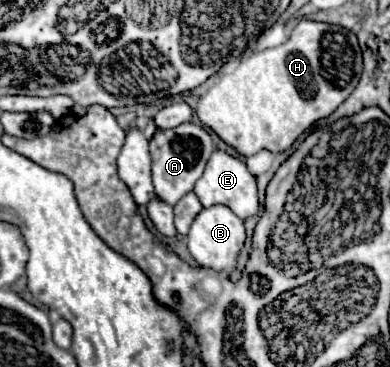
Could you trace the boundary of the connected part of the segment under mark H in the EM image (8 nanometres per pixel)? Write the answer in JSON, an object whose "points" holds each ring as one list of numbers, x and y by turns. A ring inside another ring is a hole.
{"points":[[301,20,291,32,289,40,277,48,261,50,251,58,245,58,231,74,223,74,217,84,199,100,197,116,203,126,211,128,225,144,235,148,241,156,253,156,259,150,281,154,293,146,293,142,337,110,341,102,357,88,361,78,361,48,351,30,341,26]]}

